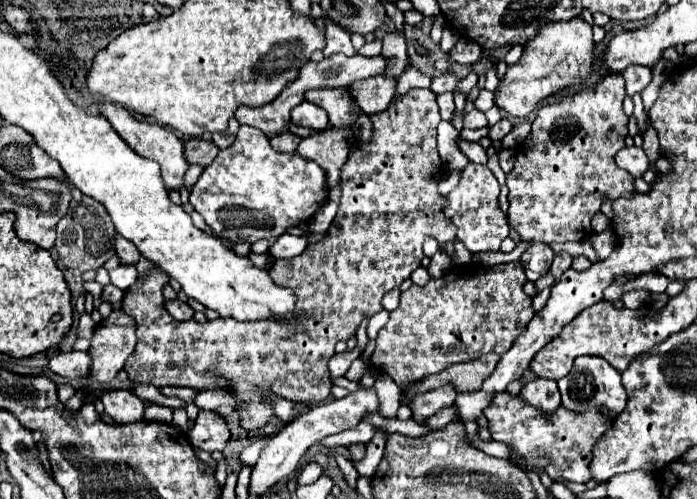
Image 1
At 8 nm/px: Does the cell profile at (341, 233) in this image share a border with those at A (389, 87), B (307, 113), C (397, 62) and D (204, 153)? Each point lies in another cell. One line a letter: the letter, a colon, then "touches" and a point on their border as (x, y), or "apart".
A: touches (381, 111)
B: apart
C: apart
D: apart

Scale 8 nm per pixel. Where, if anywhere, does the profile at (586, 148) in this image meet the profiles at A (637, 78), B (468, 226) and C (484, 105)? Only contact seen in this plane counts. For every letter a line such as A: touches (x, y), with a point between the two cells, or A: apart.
A: touches (624, 83)
B: touches (508, 221)
C: apart

